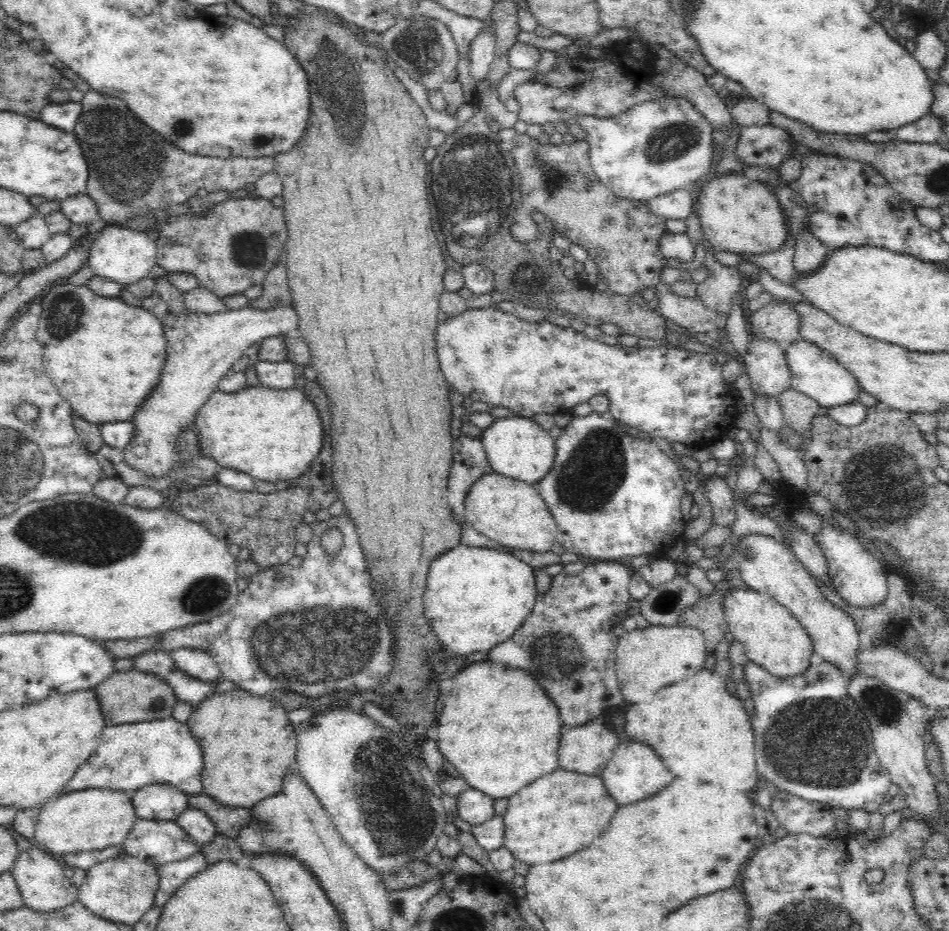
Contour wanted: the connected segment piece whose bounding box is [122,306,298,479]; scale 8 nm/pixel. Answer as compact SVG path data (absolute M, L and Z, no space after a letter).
M293 306L274 308L274 310L255 310L254 308L227 309L215 314L194 313L186 310L184 313L172 315L168 313L160 320L166 339L166 360L162 368L162 378L158 386L148 394L148 400L136 414L130 418L134 423L134 436L122 448L123 461L134 470L141 472L149 479L161 479L174 476L177 467L175 458L179 455L177 442L186 427L195 422L198 411L208 402L210 394L217 390L222 378L232 371L233 364L242 356L254 342L260 342L276 334L292 334L297 332L298 316Z

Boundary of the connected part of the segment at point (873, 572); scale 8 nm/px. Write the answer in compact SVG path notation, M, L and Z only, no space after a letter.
M822 519L819 531L813 536L814 542L826 557L828 575L830 575L828 579L832 581L832 589L846 605L868 610L881 605L886 600L887 574L890 569L886 569L882 560L864 547L854 534L840 525L835 526L833 522Z

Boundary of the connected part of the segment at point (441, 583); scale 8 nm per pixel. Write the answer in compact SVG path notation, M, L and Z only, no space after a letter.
M459 544L438 554L427 574L423 596L424 615L440 641L440 650L450 650L454 656L466 656L472 652L486 652L508 640L512 632L524 622L536 602L534 567L526 562L492 548L470 547Z

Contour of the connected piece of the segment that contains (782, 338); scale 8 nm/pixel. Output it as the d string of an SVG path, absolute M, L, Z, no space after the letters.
M766 304L756 312L748 313L747 322L751 336L756 339L778 341L787 346L800 339L798 312L784 304Z

